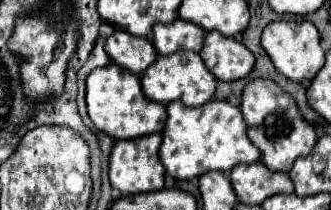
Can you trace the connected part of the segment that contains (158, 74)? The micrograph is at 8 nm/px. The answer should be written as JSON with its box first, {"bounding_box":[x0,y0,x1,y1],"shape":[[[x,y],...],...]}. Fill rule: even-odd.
{"bounding_box":[142,52,216,106],"shape":[[[176,52],[176,56],[158,56],[156,64],[148,68],[142,76],[142,88],[148,100],[158,104],[170,104],[174,100],[184,102],[186,106],[202,106],[214,98],[216,78],[204,66],[200,54],[196,52]]]}

